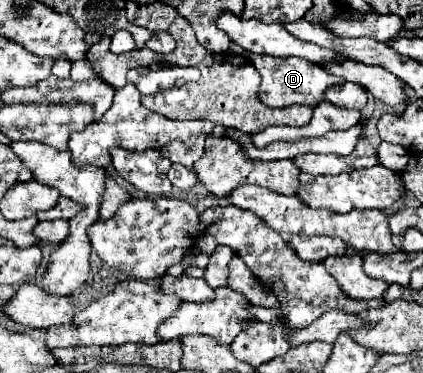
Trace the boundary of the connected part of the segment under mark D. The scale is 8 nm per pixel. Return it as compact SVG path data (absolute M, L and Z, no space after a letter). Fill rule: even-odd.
M250 55L252 65L258 69L262 75L262 85L260 85L260 101L268 107L288 107L288 105L318 105L322 101L322 93L330 85L340 85L342 79L334 77L332 73L326 73L322 65L314 65L306 59L300 57L266 57L266 55Z

